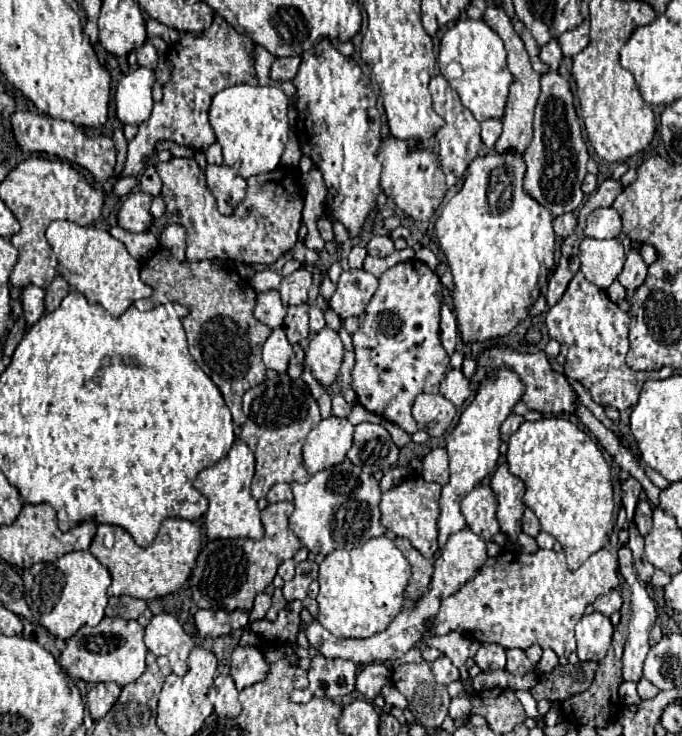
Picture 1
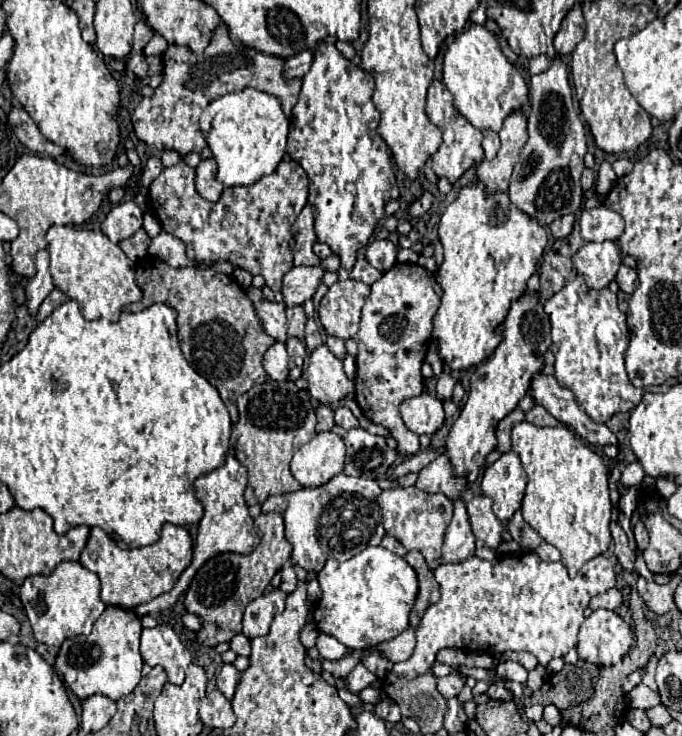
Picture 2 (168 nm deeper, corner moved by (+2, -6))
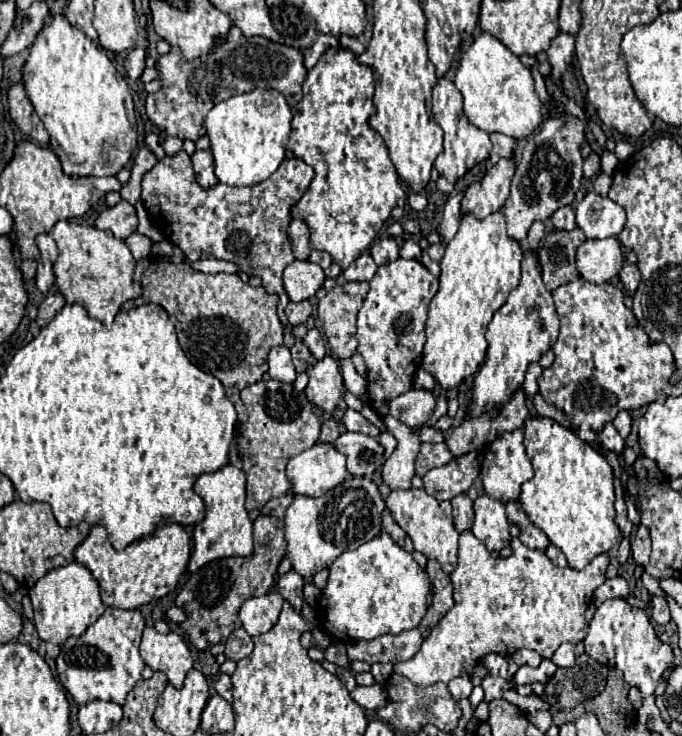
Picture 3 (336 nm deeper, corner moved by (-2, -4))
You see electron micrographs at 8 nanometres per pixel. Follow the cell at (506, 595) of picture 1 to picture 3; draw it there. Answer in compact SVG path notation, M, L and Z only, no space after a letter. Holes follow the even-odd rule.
M463 532L459 538L459 554L457 554L457 566L451 574L451 582L455 586L453 592L453 608L439 620L439 624L431 630L431 634L425 638L421 650L405 662L395 664L395 672L409 678L417 686L431 686L435 682L449 682L455 676L467 676L467 670L471 670L479 660L489 654L513 654L515 650L529 648L541 654L541 658L551 658L555 650L565 644L577 644L587 634L587 620L585 610L591 602L593 590L607 580L605 572L609 566L609 556L599 554L595 556L587 568L573 570L573 568L559 568L555 566L545 552L531 550L519 542L519 538L513 540L513 554L509 558L497 558L493 560L489 550L471 534Z

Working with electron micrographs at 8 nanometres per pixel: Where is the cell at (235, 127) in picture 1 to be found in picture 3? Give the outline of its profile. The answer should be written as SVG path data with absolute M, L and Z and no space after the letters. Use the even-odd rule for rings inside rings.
M255 88L213 106L205 116L205 128L215 154L215 176L229 186L253 186L267 180L283 162L291 132L291 110L281 92Z

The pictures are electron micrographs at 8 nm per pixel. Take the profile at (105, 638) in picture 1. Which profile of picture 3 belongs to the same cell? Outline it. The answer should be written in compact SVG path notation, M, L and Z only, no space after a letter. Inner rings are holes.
M105 608L103 616L87 628L79 638L69 638L57 656L57 672L61 684L77 704L93 700L111 700L123 704L133 686L141 680L145 662L139 656L139 644L145 622L139 610Z

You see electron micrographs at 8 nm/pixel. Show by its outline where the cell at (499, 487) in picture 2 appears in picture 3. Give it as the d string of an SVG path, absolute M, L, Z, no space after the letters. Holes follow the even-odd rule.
M523 428L513 430L509 434L501 434L495 442L491 442L485 448L485 458L481 464L481 480L483 480L483 488L485 492L507 504L511 500L517 500L521 494L521 484L531 480L533 476L533 468L531 468L531 460L525 454L525 446L523 446Z

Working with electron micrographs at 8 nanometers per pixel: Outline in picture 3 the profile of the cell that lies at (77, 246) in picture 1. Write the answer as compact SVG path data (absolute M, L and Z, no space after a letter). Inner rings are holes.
M57 222L51 230L57 242L59 256L53 266L55 284L69 304L81 304L87 314L99 322L111 324L121 304L142 295L142 287L133 287L136 261L123 240L117 240L107 230L81 226L77 222Z

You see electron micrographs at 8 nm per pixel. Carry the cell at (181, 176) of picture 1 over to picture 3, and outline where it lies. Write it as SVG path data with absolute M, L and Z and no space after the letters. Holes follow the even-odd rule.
M179 152L175 156L165 156L153 170L149 170L143 178L143 204L149 212L151 222L165 234L169 242L179 246L189 262L203 260L203 258L219 258L235 262L243 274L247 276L259 276L263 280L263 288L267 294L285 294L283 288L283 270L289 266L295 256L291 250L291 242L287 236L289 222L293 220L291 208L301 200L301 196L307 192L309 184L313 180L313 168L307 166L299 158L283 160L283 164L277 168L275 176L247 188L235 188L227 184L217 184L213 188L201 188L195 180L191 158L185 152Z

